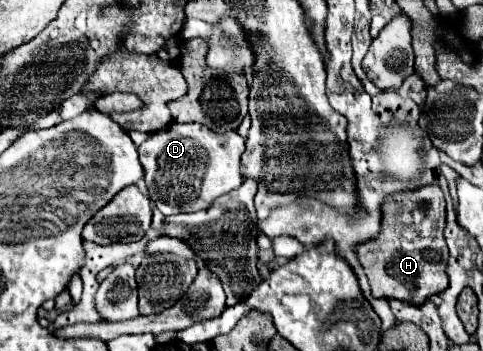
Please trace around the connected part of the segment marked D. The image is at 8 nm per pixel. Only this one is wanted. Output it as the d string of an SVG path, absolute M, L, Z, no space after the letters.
M171 123L139 145L149 197L163 215L195 213L243 183L241 155L245 139L235 131L215 133L199 123Z

